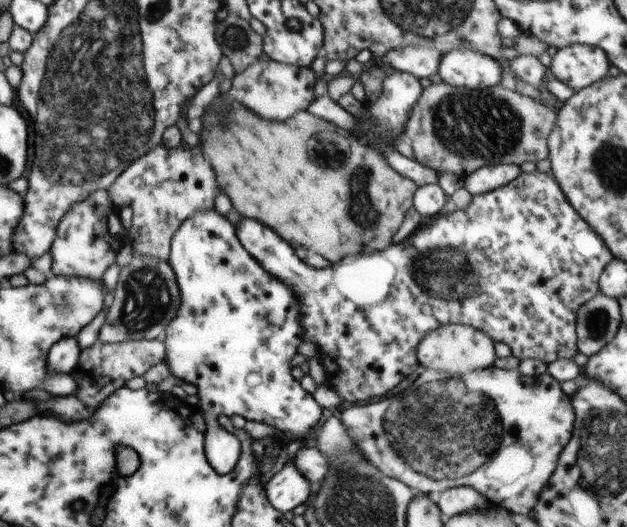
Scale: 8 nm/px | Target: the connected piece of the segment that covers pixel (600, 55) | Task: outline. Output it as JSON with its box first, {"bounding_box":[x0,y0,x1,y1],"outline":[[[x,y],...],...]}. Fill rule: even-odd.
{"bounding_box":[548,44,611,92],"outline":[[[572,44],[558,48],[548,68],[556,79],[575,92],[604,79],[611,63],[599,47]]]}

